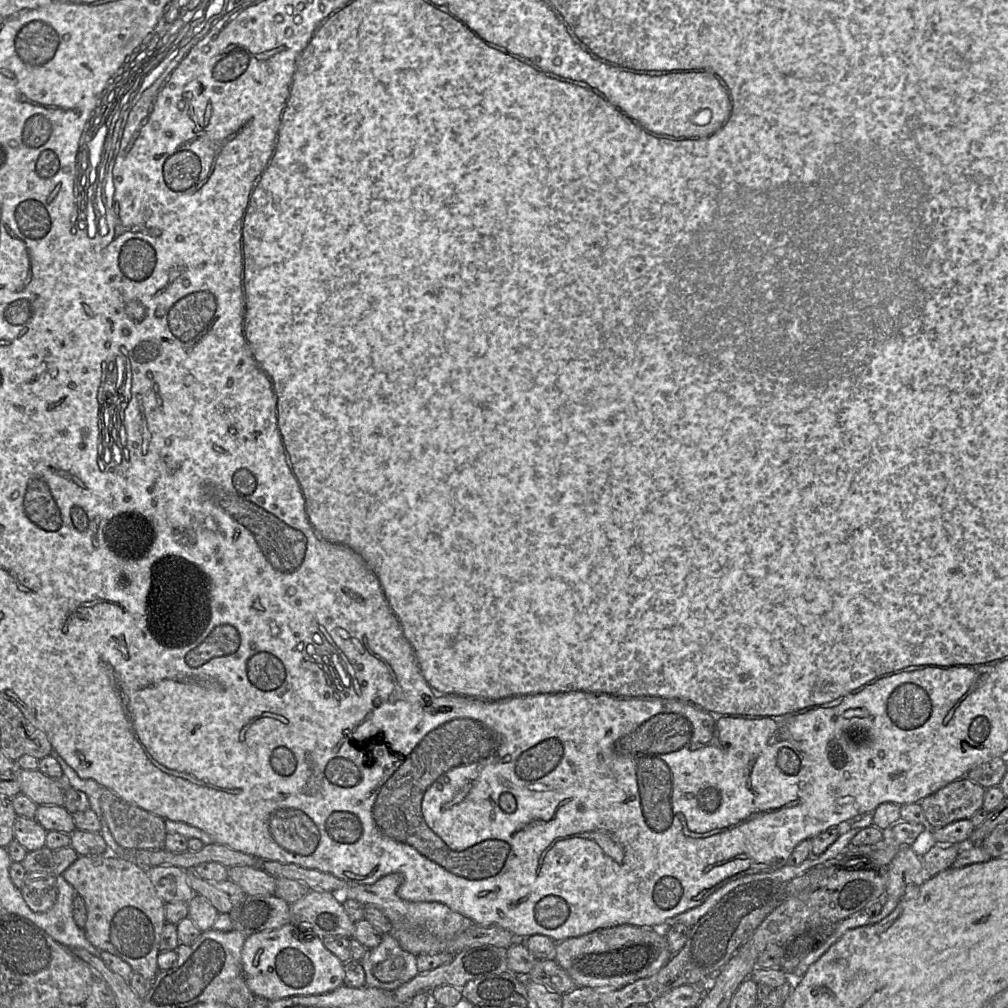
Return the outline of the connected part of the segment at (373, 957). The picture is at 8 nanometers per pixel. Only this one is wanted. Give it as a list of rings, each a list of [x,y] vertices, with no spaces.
[[[382,933],[381,942],[370,950],[370,959],[362,963],[365,972],[365,986],[394,991],[401,984],[411,980],[418,974],[417,956],[403,950],[391,934]]]

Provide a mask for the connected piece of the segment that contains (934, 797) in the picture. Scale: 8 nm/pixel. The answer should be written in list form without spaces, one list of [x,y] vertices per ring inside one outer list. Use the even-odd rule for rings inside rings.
[[[962,777],[923,798],[919,803],[926,817],[926,827],[940,828],[957,820],[970,819],[982,808],[985,792],[986,789],[981,785]]]

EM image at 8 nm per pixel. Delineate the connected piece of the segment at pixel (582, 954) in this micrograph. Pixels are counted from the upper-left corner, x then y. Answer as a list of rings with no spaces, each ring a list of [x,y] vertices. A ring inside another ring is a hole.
[[[623,924],[611,928],[597,929],[583,936],[568,938],[556,943],[554,961],[570,975],[578,987],[619,989],[639,979],[656,974],[668,963],[672,955],[663,930]]]

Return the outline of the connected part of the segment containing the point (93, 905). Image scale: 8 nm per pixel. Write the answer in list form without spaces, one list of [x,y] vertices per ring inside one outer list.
[[[108,853],[99,856],[79,856],[62,875],[84,899],[87,919],[83,930],[87,940],[99,951],[110,952],[127,962],[134,972],[153,980],[159,971],[157,957],[160,953],[161,933],[166,924],[166,903],[158,896],[147,868],[138,866],[127,856]]]

